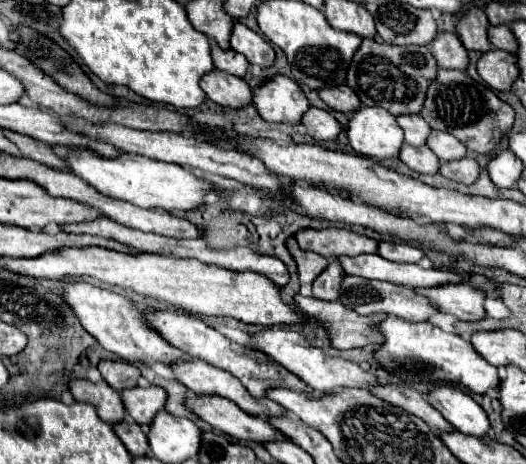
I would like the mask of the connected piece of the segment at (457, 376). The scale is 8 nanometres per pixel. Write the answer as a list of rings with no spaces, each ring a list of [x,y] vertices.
[[[387,317],[381,325],[385,343],[375,351],[375,359],[385,371],[399,377],[401,381],[423,381],[423,383],[455,383],[463,385],[473,393],[485,395],[489,389],[499,387],[497,367],[481,359],[473,345],[459,335],[445,333],[431,323],[409,323],[397,317]]]

